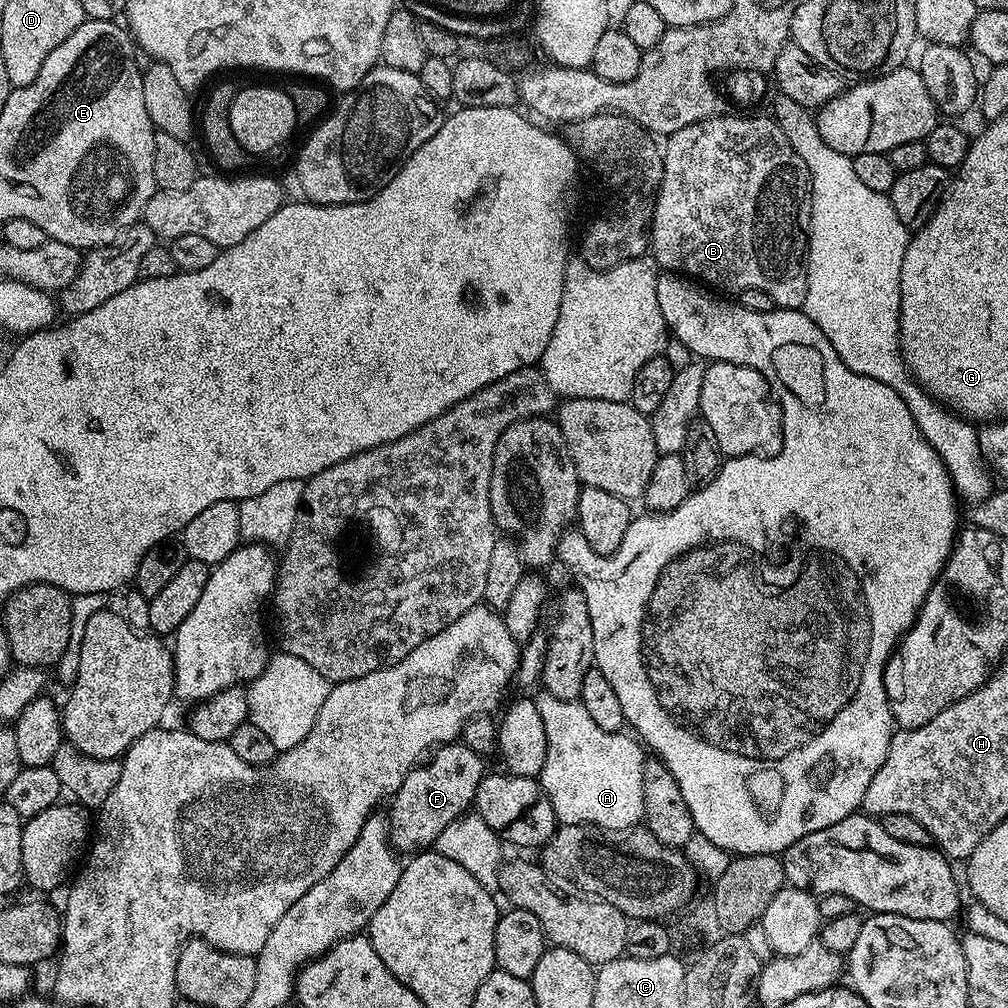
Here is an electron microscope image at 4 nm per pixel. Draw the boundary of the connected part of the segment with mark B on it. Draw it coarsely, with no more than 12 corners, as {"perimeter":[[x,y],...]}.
{"perimeter":[[771,115],[663,141],[661,269],[803,309],[808,167]]}

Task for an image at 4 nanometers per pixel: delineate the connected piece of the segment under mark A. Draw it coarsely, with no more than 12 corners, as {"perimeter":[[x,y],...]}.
{"perimeter":[[579,699],[536,700],[561,825],[644,820],[645,749]]}

